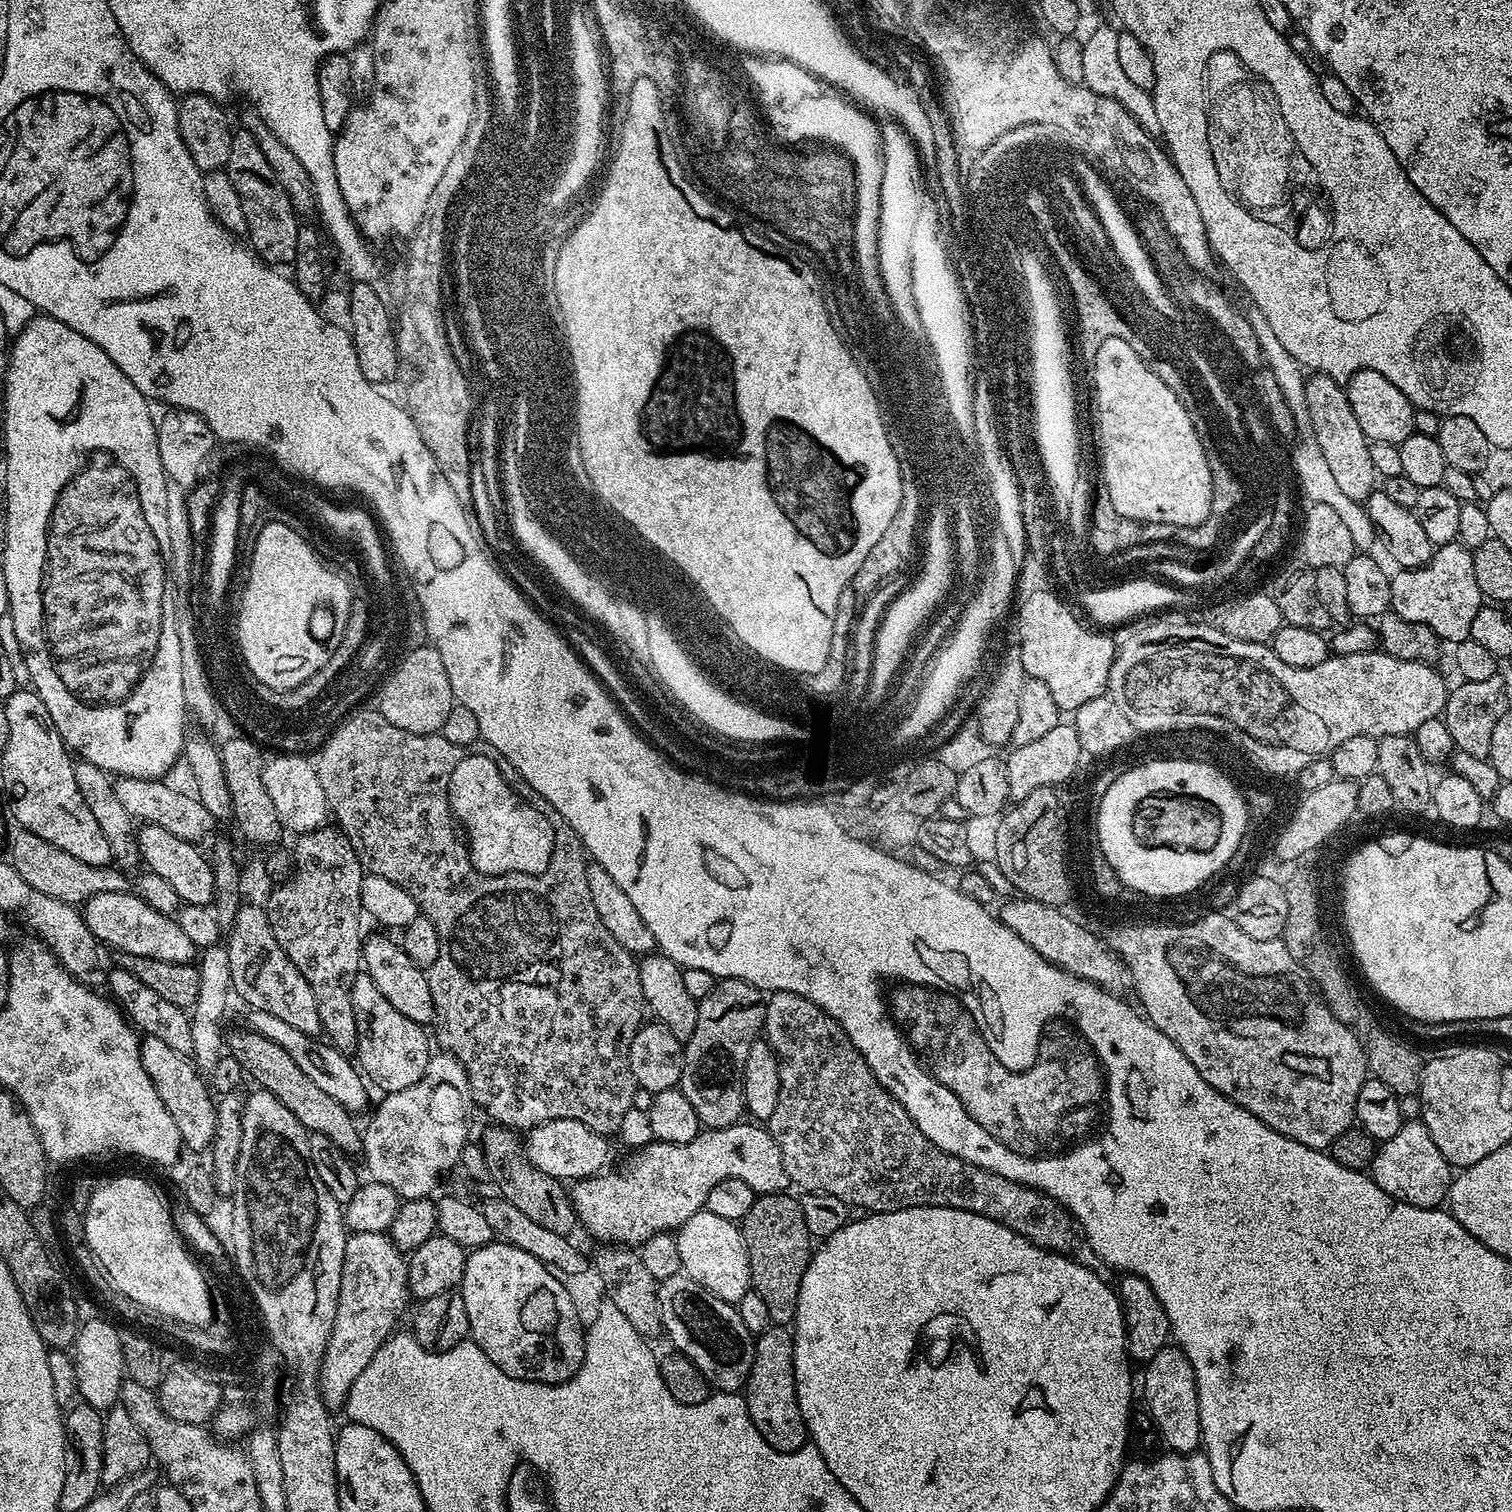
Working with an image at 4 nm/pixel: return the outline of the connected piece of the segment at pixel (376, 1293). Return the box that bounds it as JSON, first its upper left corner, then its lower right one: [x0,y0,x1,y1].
[318,1232,410,1409]

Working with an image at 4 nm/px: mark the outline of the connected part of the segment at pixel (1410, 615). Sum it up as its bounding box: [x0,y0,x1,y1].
[1391,542,1482,646]

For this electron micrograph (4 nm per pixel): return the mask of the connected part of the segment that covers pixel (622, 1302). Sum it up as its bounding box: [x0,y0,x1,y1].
[594,1246,664,1338]

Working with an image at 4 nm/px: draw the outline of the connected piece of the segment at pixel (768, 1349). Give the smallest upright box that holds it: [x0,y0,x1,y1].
[742,1326,809,1452]

